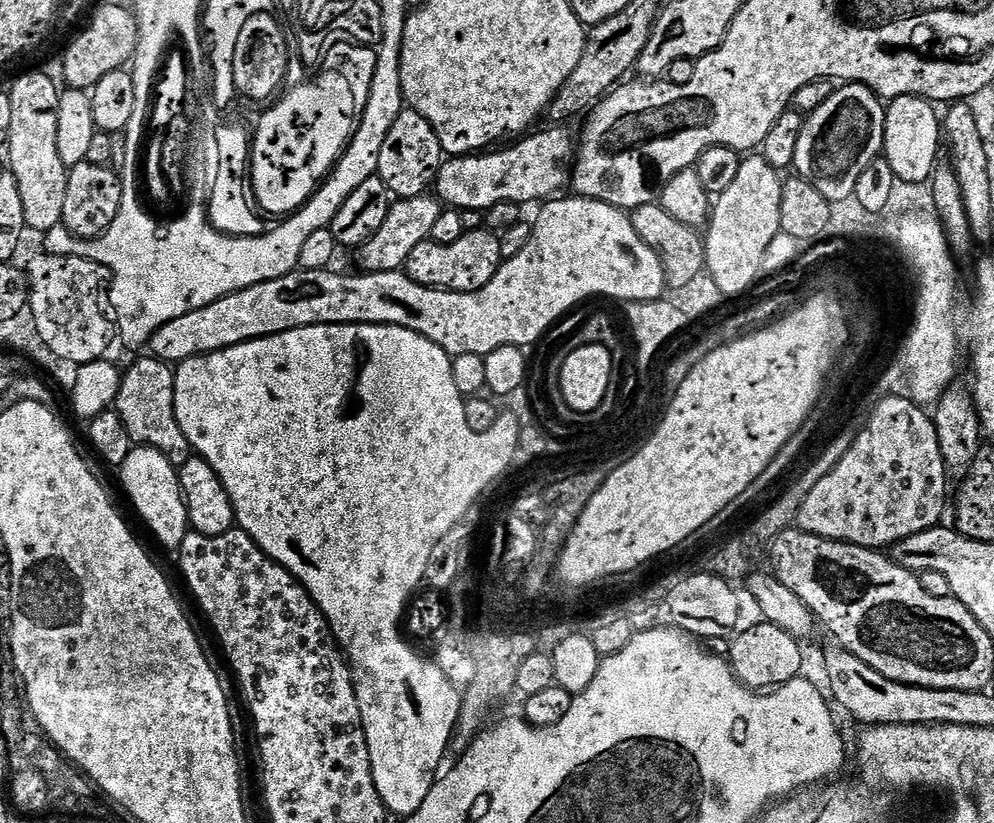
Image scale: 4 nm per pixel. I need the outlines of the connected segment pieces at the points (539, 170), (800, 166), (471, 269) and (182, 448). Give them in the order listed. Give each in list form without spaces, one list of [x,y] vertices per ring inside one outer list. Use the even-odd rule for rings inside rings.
[[[548,127],[552,128],[546,129],[545,132],[533,131],[517,139],[515,141],[517,144],[513,148],[504,148],[501,152],[488,150],[483,154],[445,159],[440,166],[440,173],[436,175],[435,195],[445,205],[456,210],[465,208],[487,210],[496,203],[527,206],[531,200],[544,202],[555,197],[559,193],[556,191],[563,184],[565,187],[570,180],[570,169],[574,164],[574,136],[564,129],[567,127]]]
[[[848,82],[840,88],[837,87],[832,96],[826,98],[826,102],[822,102],[822,106],[818,106],[818,110],[811,112],[804,121],[804,129],[798,138],[794,165],[798,176],[808,180],[828,201],[851,201],[862,170],[866,170],[866,166],[870,166],[870,162],[874,162],[877,156],[883,153],[885,111],[885,105],[880,97],[864,84]]]
[[[468,230],[458,242],[437,244],[429,238],[421,242],[411,251],[406,271],[411,280],[427,288],[441,288],[447,292],[473,292],[500,269],[500,236],[495,231]]]
[[[145,354],[120,377],[114,411],[122,418],[133,445],[153,448],[164,455],[174,466],[179,466],[194,455],[192,443],[186,438],[176,413],[176,373],[171,363]]]

